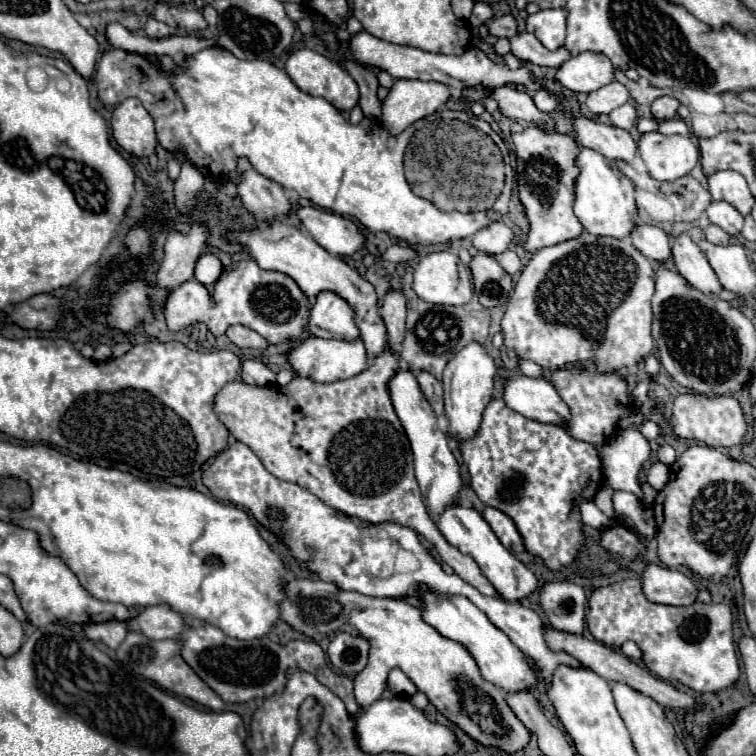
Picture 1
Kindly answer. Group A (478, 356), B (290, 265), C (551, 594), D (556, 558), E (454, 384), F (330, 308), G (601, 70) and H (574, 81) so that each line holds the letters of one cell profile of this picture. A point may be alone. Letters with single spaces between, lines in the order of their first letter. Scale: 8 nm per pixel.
A E
B
C
D
F
G H

